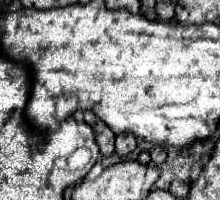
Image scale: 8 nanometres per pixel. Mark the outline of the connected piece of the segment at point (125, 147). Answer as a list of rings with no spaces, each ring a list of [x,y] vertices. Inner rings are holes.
[[[118,134],[116,136],[116,154],[120,156],[128,156],[134,148],[136,148],[136,138],[134,134]]]

